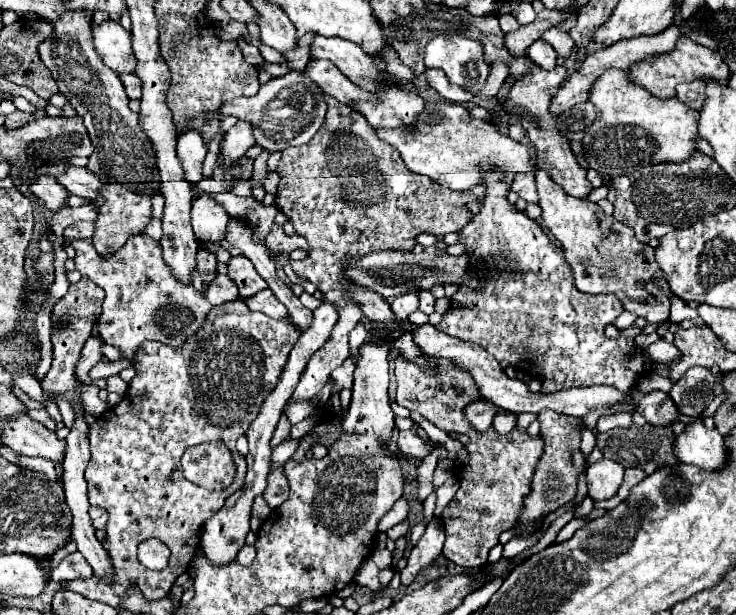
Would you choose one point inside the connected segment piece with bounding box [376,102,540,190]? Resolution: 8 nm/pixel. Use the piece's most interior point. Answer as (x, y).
(449, 145)

